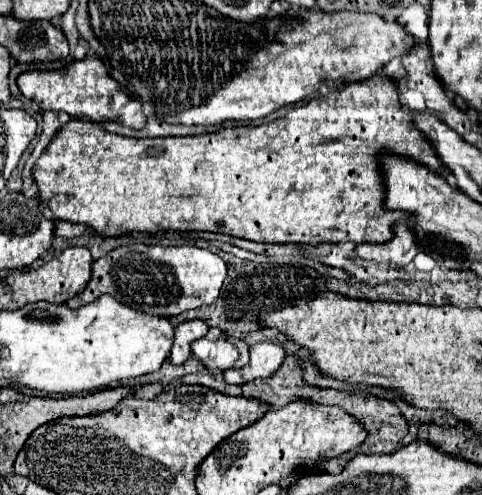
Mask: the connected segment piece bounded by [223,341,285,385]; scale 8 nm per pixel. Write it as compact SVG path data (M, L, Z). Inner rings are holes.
M261 341L257 345L253 345L249 349L249 363L241 369L231 369L223 373L225 383L229 385L243 385L255 379L265 379L269 375L273 375L283 359L285 359L285 351L281 345L271 343L271 341Z

